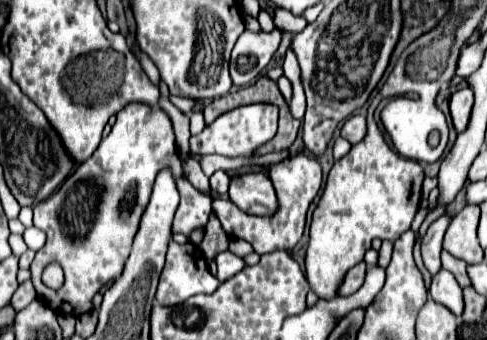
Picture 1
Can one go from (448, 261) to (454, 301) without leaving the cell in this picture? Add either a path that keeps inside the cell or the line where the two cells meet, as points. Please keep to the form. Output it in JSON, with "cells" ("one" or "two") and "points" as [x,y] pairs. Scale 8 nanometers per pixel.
{"cells":"two","points":[[442,269],[451,272],[451,274],[455,277],[455,280],[457,280],[457,282],[462,286],[463,289]]}

